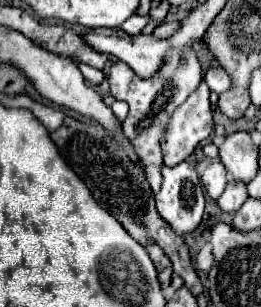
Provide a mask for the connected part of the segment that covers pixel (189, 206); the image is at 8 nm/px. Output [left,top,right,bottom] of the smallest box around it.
[156,162,204,236]

